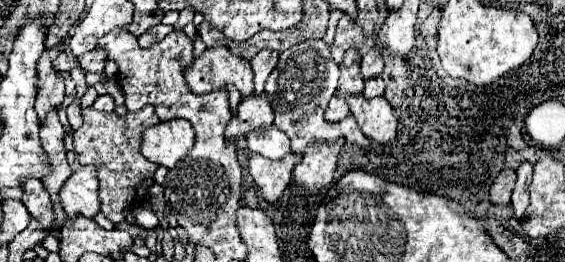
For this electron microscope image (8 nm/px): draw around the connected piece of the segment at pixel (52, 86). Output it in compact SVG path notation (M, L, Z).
M62 39L56 47L46 49L42 53L42 57L38 59L38 95L36 95L36 113L38 119L44 121L46 113L52 107L60 107L62 99L64 99L64 77L60 71L54 69L52 61L56 59L56 55L60 55L64 51L68 39Z

